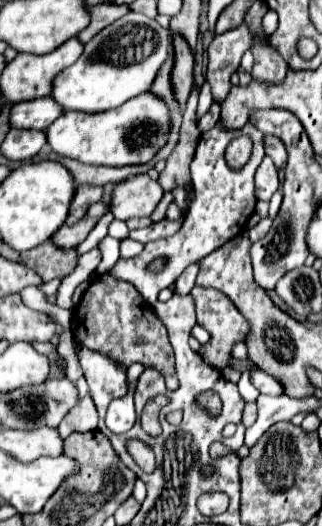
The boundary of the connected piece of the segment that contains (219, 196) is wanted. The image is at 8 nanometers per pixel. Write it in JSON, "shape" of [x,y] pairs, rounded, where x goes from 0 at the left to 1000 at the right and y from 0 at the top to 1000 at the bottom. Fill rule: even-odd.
{"shape":[[[668,238],[643,253],[624,253],[618,272],[612,272],[612,287],[606,287],[606,298],[593,310],[599,382],[593,382],[593,394],[575,409],[562,435],[531,451],[463,458],[450,466],[450,473],[413,492],[370,492],[370,500],[345,511],[345,519],[357,519],[357,527],[382,527],[401,538],[413,538],[457,576],[481,576],[488,557],[512,546],[531,546],[543,538],[543,530],[593,500],[606,500],[624,489],[649,485],[655,477],[693,470],[705,458],[717,458],[748,439],[748,428],[761,428],[761,420],[792,401],[798,375],[792,375],[786,333],[792,333],[804,310],[817,306],[817,298],[823,298],[817,257],[798,253],[798,245],[780,245],[780,238],[761,238],[755,249],[742,249],[736,257],[680,245],[680,238]],[[742,257],[780,260],[786,287],[780,287],[780,302],[748,321],[717,321],[699,306],[699,283]],[[475,492],[512,492],[512,508],[494,519],[463,515],[463,500]]]}

